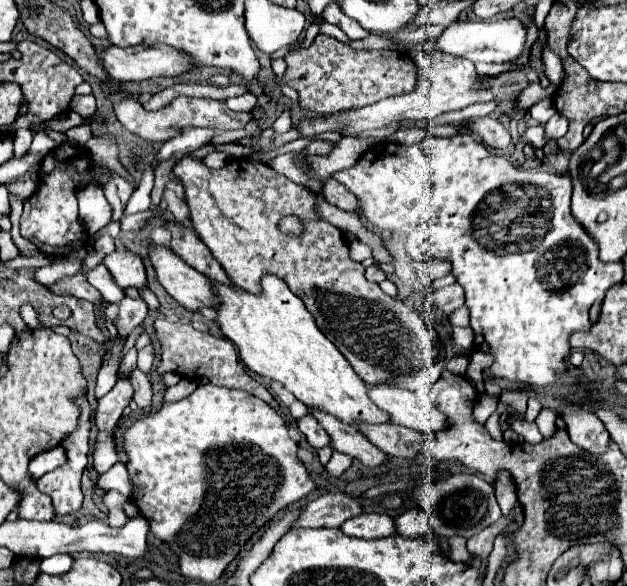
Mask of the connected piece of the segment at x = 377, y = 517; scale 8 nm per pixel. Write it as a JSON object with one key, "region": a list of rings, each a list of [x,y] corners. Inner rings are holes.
{"region":[[[369,512],[369,514],[361,514],[355,516],[351,520],[347,520],[341,530],[347,536],[355,536],[355,538],[385,538],[385,536],[393,536],[395,530],[395,522],[389,514],[377,514],[377,512]]]}

